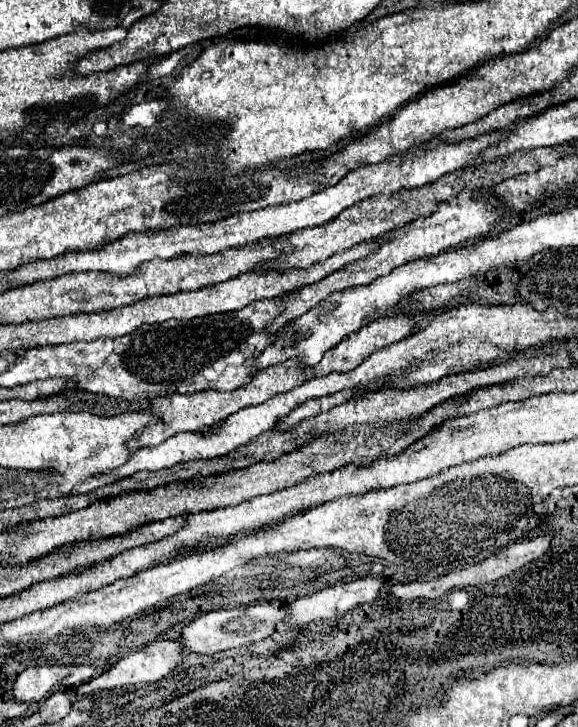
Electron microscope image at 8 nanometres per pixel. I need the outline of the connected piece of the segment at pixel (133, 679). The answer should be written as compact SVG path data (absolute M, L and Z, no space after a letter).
M164 639L164 641L156 641L136 653L130 653L128 657L120 659L114 667L110 667L108 671L104 671L102 675L90 679L88 683L84 683L74 690L76 696L89 696L94 693L100 693L104 689L116 689L116 687L126 687L126 685L134 685L134 683L152 683L152 681L160 681L162 677L166 677L178 663L182 663L182 649L180 643Z

